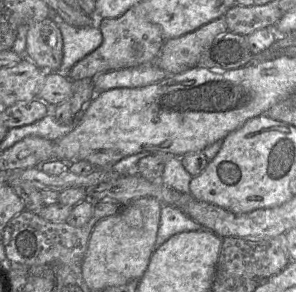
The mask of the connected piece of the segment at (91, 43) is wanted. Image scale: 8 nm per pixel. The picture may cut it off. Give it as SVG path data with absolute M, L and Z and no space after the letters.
M62 21L58 27L63 37L63 59L55 72L67 74L76 63L101 45L103 36L97 23L76 27Z

